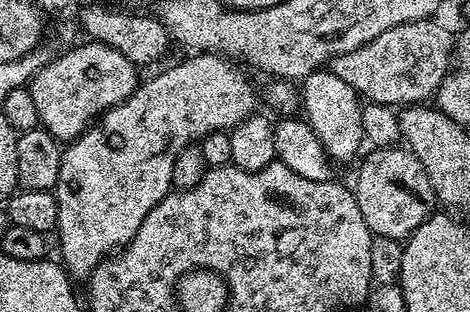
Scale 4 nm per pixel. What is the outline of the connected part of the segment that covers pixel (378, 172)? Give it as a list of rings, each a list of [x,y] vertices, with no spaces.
[[[395,144],[385,148],[374,148],[362,162],[358,179],[352,182],[356,204],[360,204],[360,216],[368,224],[371,235],[379,238],[405,240],[413,234],[424,220],[435,213],[436,199],[432,180],[420,160],[409,148]]]

